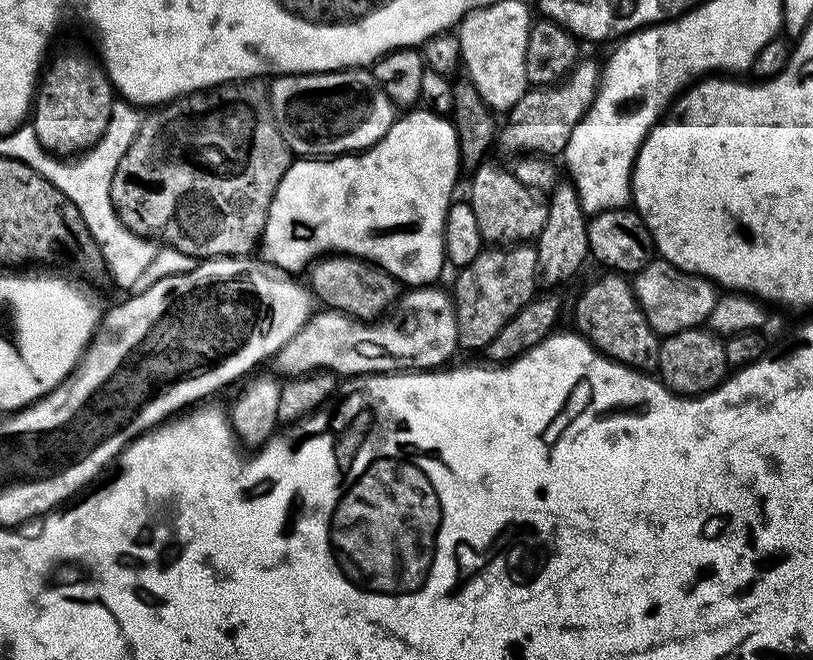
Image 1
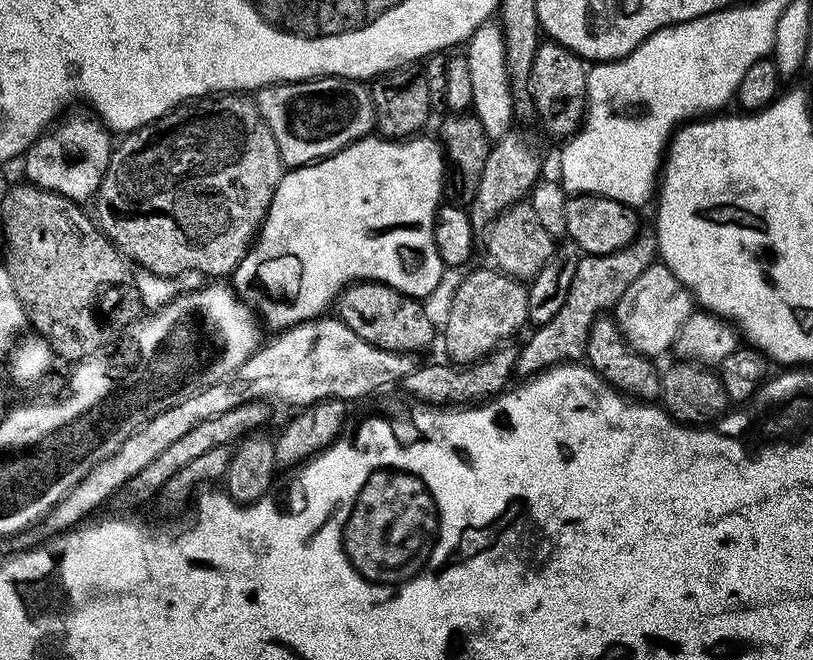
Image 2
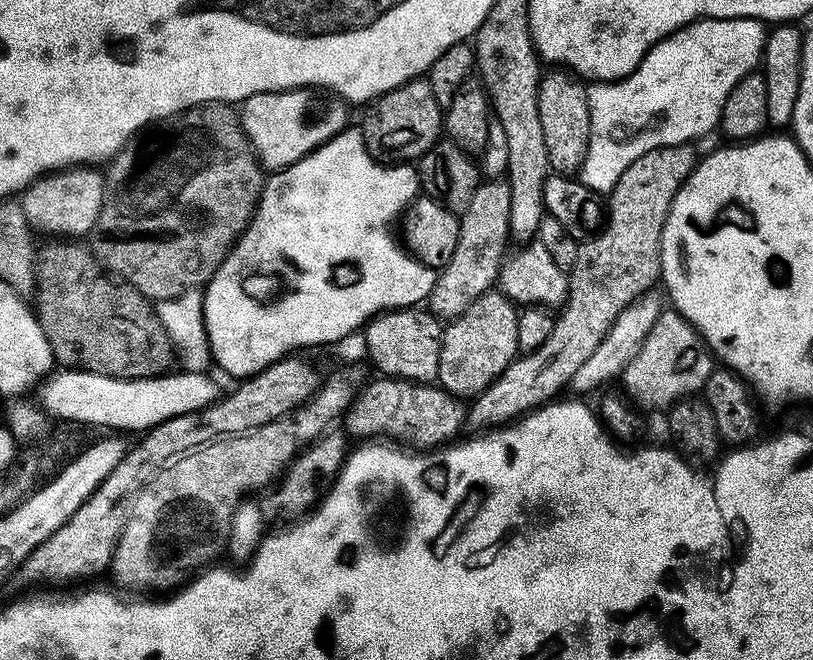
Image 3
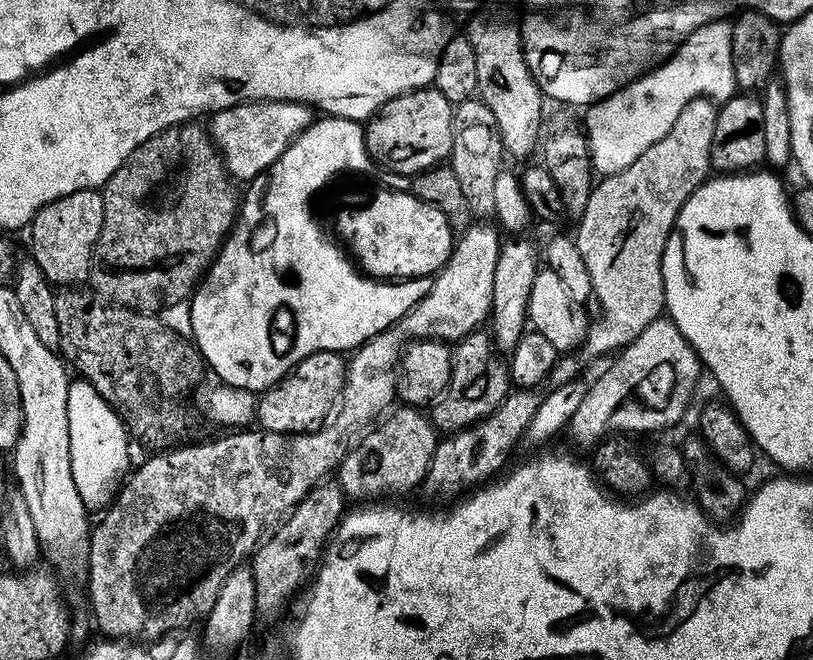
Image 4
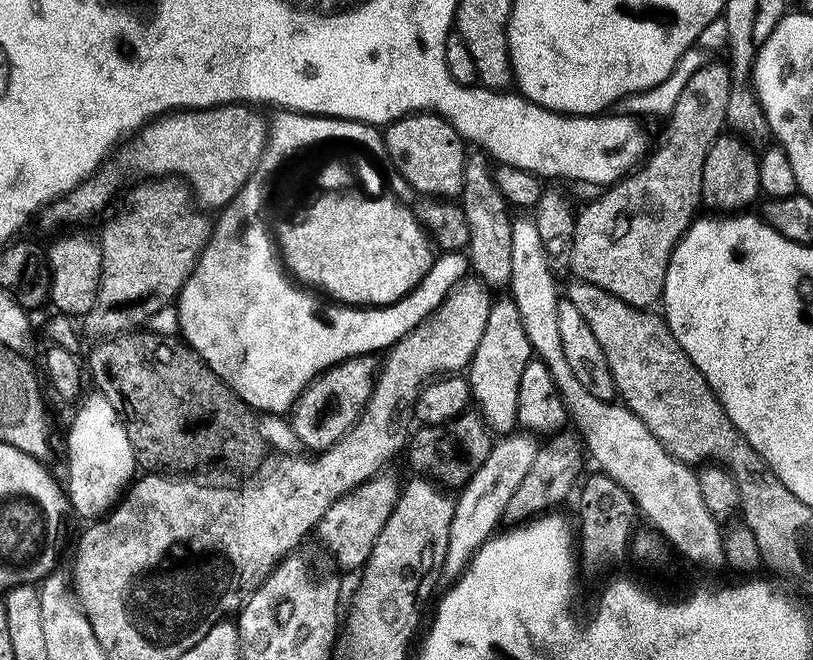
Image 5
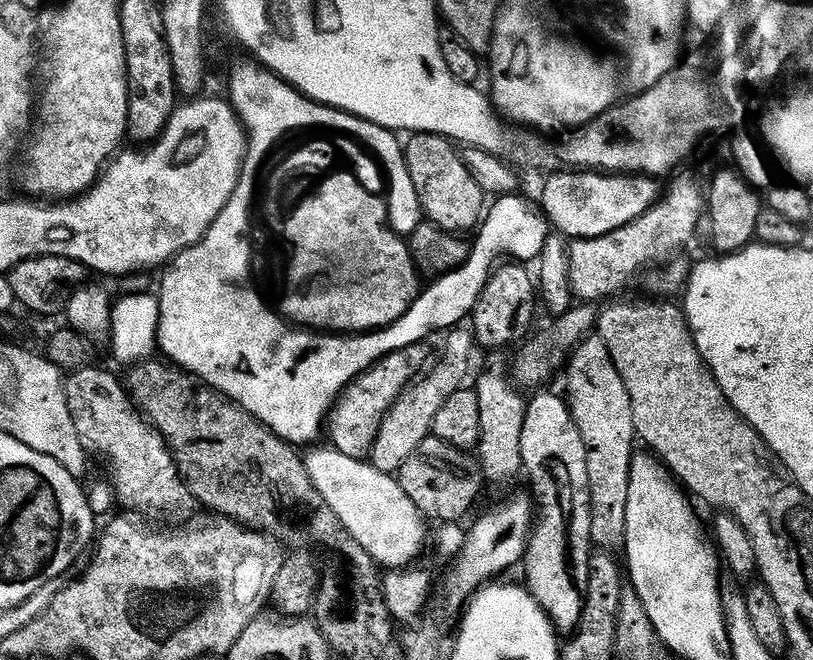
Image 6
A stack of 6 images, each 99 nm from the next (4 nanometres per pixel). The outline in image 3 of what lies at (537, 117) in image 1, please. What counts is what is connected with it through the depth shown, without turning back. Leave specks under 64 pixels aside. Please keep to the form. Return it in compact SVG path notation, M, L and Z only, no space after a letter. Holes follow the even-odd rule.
M503 179L488 180L482 182L478 190L474 190L470 206L459 213L458 246L454 246L454 255L450 257L450 262L439 269L430 297L431 311L437 317L458 317L483 292L493 291L494 285L500 279L500 265L506 259L504 247L510 244L510 196L510 186Z

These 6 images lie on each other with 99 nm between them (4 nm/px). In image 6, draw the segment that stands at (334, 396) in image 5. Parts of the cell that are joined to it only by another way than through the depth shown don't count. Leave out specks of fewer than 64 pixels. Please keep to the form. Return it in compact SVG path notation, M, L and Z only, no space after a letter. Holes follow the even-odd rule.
M408 350L386 354L345 386L326 417L327 443L331 447L360 460L369 455L382 418L390 410L392 403L400 397L400 391L408 387L413 379L416 366L412 355Z

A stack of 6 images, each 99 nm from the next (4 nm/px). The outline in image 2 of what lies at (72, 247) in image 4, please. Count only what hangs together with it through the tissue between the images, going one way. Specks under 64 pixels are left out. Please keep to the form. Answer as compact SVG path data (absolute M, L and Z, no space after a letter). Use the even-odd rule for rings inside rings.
M92 114L72 116L58 128L41 135L24 155L25 179L37 188L60 193L72 201L84 204L96 194L112 157L114 140L104 122Z

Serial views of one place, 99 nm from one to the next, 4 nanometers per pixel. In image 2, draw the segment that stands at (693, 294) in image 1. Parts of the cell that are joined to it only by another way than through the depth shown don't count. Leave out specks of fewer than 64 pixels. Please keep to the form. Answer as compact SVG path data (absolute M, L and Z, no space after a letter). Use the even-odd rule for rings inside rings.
M654 262L626 288L612 314L624 339L634 351L649 358L657 358L675 345L678 330L695 308L692 293L678 282L677 276L663 262Z

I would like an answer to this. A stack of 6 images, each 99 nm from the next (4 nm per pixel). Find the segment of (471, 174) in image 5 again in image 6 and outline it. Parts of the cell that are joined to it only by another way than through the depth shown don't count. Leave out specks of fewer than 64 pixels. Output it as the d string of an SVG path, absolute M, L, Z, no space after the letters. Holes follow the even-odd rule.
M500 262L493 267L488 281L482 286L476 305L470 313L470 331L475 343L484 348L500 348L516 340L532 324L534 280L523 263Z

